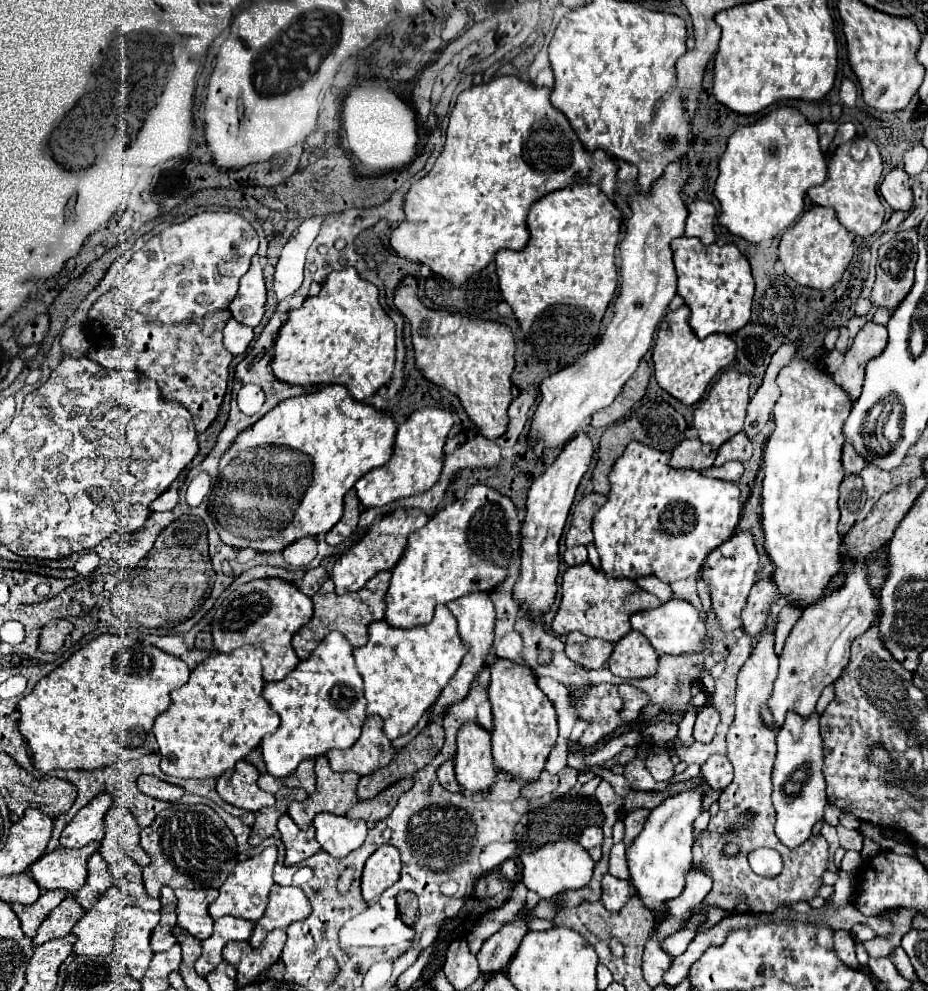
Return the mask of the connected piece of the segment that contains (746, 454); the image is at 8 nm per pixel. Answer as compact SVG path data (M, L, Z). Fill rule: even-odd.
M739 432L739 434L735 434L731 440L727 440L727 444L723 444L723 446L719 448L715 466L723 466L723 464L729 462L729 460L747 462L747 460L751 458L751 454L753 454L753 448L751 448L749 438L745 436L745 432Z

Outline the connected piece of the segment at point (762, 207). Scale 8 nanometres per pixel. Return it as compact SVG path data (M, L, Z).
M781 106L755 124L737 128L727 148L719 160L719 178L715 182L715 196L721 204L721 216L719 224L727 228L731 234L741 236L747 242L761 244L765 240L773 240L779 232L787 230L795 224L797 216L803 212L805 206L805 194L811 186L823 184L827 178L827 164L819 150L819 134L813 124L805 120L801 112L789 106Z

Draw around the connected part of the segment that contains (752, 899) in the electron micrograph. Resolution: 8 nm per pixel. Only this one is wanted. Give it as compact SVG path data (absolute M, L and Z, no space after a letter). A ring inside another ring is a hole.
M775 634L759 636L749 660L743 664L737 678L737 712L735 720L727 732L727 758L733 764L735 778L727 790L719 796L719 814L711 818L709 826L695 838L693 860L703 862L705 872L713 878L713 890L707 894L705 904L723 908L729 914L755 914L755 912L773 912L787 902L809 900L815 896L821 886L821 876L827 870L827 850L829 844L823 836L811 836L805 844L791 850L779 842L773 832L775 810L771 806L771 770L775 760L775 732L763 726L759 714L761 706L767 706L767 700L773 692L773 682L777 678L779 658L773 650ZM735 842L741 846L741 852L733 858L723 856L723 846ZM759 846L773 848L783 858L783 870L775 878L757 876L749 862L747 854Z

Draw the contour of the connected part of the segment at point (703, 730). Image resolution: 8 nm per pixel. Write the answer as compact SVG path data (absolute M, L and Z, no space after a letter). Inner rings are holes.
M703 706L697 712L697 720L695 720L695 730L693 730L695 740L701 744L709 744L715 736L717 724L719 724L719 712L713 706Z

